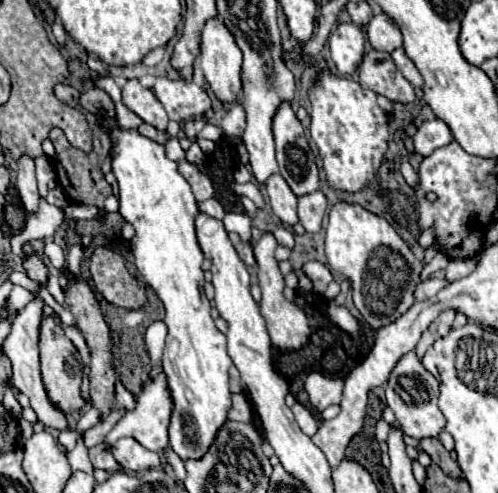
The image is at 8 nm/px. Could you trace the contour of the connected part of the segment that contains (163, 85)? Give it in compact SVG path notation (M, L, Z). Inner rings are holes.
M158 77L152 91L174 121L188 121L210 109L208 93L194 81L170 81L166 77Z

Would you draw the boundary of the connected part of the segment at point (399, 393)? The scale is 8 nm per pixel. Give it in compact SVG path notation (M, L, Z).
M414 351L406 353L394 367L388 385L386 385L386 405L394 411L402 431L414 439L438 437L444 429L444 415L438 409L438 381L430 375Z

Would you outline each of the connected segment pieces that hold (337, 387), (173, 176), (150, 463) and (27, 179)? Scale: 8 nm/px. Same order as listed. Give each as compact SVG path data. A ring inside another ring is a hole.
M310 373L306 377L306 393L308 393L310 405L318 413L322 413L326 407L336 405L340 401L342 387L344 387L342 379L328 379L320 373Z
M114 119L100 121L112 139L112 171L120 185L120 215L136 231L132 237L134 265L156 291L166 311L168 337L162 365L174 399L170 447L182 459L198 459L208 451L218 429L228 419L228 369L232 365L226 353L226 337L216 329L210 317L210 301L202 291L204 255L194 229L194 219L200 211L188 181L178 173L176 161L166 157L160 143L138 135L136 129L122 131Z
M122 437L112 445L114 459L126 469L126 471L146 471L160 465L160 455L154 451L146 451L136 439Z
M22 155L18 161L18 193L20 193L20 199L24 203L24 209L26 211L36 211L38 209L38 189L36 189L36 175L34 175L34 159L30 159L28 155Z

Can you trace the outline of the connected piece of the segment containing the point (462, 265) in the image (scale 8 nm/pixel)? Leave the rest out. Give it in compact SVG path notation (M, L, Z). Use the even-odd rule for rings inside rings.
M452 259L450 265L446 267L446 281L448 283L454 283L462 277L468 277L472 271L476 269L476 263L474 261L468 261L468 259Z

